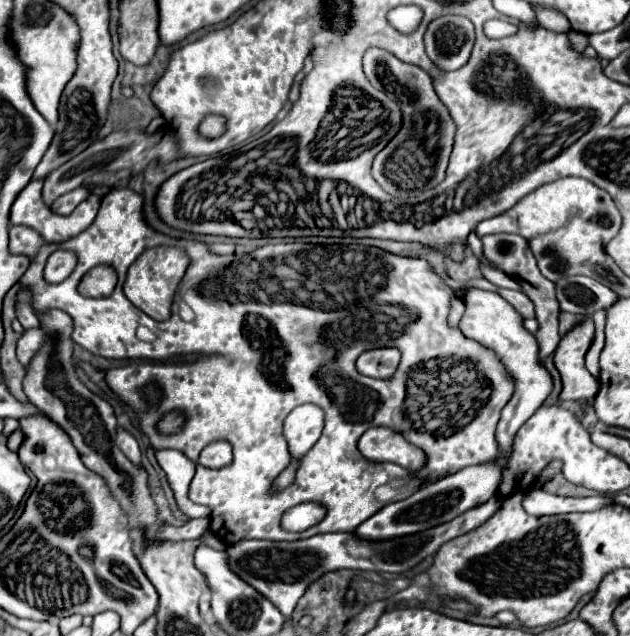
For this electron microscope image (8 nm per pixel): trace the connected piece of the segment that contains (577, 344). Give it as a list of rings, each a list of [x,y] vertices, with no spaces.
[[[586,318],[582,324],[572,328],[558,344],[554,364],[562,376],[562,400],[588,400],[596,396],[600,384],[586,370],[584,354],[590,348],[594,338],[592,318]]]

